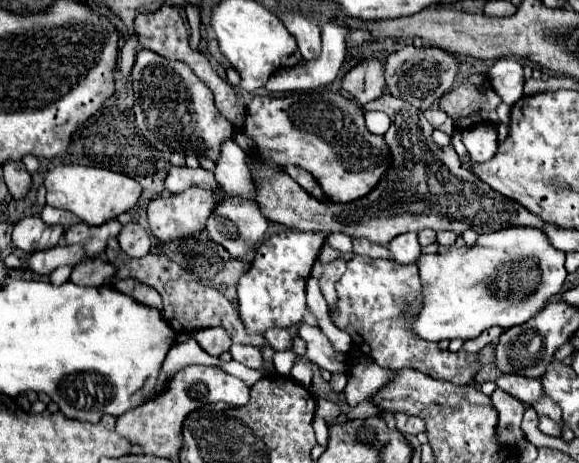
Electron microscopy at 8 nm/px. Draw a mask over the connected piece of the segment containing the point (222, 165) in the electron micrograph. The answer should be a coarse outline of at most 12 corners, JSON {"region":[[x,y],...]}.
{"region":[[222,145],[216,181],[226,195],[254,199],[246,153]]}

